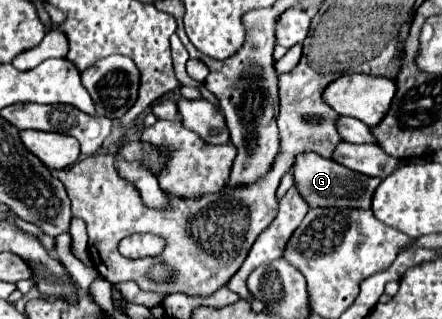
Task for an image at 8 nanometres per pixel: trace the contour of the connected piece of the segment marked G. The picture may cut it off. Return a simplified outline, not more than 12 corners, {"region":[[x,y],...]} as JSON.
{"region":[[312,152],[294,180],[312,208],[370,208],[382,178]]}

